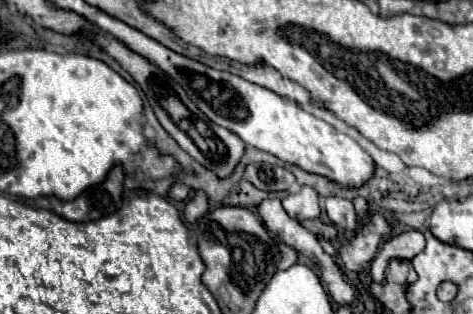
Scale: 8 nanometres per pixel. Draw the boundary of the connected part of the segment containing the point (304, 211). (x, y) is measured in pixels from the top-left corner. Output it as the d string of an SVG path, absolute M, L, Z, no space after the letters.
M302 186L302 188L294 190L294 192L290 192L282 200L282 206L288 212L288 216L292 216L292 218L296 218L300 222L320 216L318 194L312 188L308 188L308 186Z

